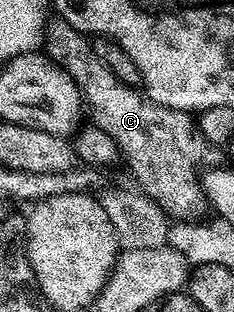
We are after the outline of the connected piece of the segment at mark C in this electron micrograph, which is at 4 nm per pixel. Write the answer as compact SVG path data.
M53 16L46 21L43 33L43 50L48 58L62 70L65 70L75 82L81 93L81 101L87 107L87 114L91 117L92 125L103 128L111 140L115 140L118 155L129 165L129 170L133 173L133 178L138 182L140 193L150 201L161 207L173 220L197 220L202 217L201 206L206 205L205 194L201 190L199 181L199 169L201 158L193 154L193 149L199 143L198 135L195 133L195 122L184 110L172 110L166 106L159 106L151 101L140 89L132 86L124 86L103 64L103 60L98 56L94 43L86 35L80 34L67 20Z

